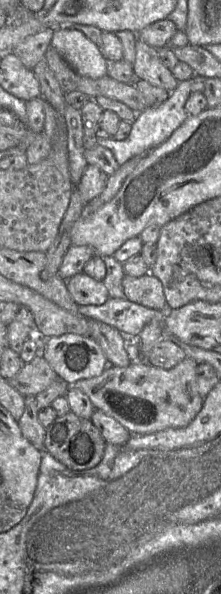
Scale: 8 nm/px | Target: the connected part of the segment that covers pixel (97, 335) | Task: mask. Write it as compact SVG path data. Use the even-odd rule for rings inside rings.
M89 319L88 321L89 321L89 327L90 327L90 337L93 338L100 345L101 349L103 350L107 358L109 365L118 366L118 367L129 366L132 361L128 356L125 345L126 345L127 340L133 340L133 339L128 339L125 335L119 332L116 328L104 322L93 320L93 319Z

